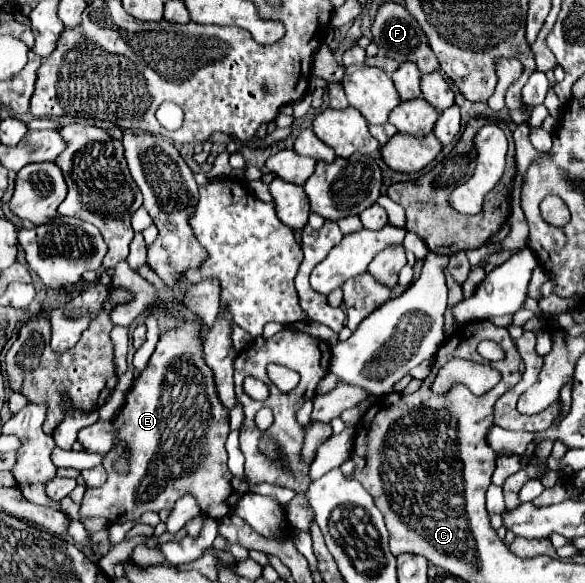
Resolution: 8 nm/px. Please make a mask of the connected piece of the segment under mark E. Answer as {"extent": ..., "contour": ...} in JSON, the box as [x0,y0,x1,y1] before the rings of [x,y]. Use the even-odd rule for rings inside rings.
{"extent":[79,323,247,523],"contour":[[[185,323],[175,331],[169,331],[159,337],[157,349],[151,355],[145,371],[139,373],[135,385],[125,395],[125,405],[121,413],[115,417],[115,427],[119,429],[119,439],[127,441],[127,447],[113,447],[103,461],[107,471],[107,481],[97,489],[87,489],[81,501],[79,517],[91,519],[101,517],[109,523],[121,521],[139,521],[147,511],[163,511],[173,509],[175,501],[183,493],[193,493],[201,511],[213,519],[221,519],[229,515],[239,499],[247,491],[247,485],[241,483],[241,493],[235,491],[235,479],[227,467],[227,451],[225,439],[229,435],[229,413],[217,399],[213,373],[203,363],[203,345],[199,339],[199,325]],[[127,455],[127,471],[121,475],[115,469],[115,461]]]}

